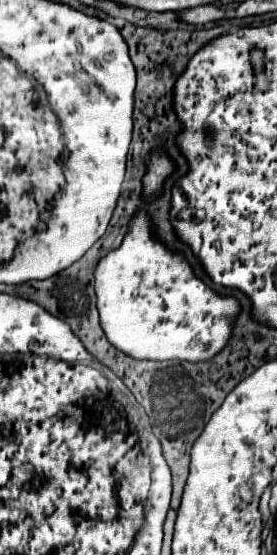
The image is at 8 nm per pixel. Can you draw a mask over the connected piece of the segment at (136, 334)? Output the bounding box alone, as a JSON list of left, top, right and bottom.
[95,215,239,361]

